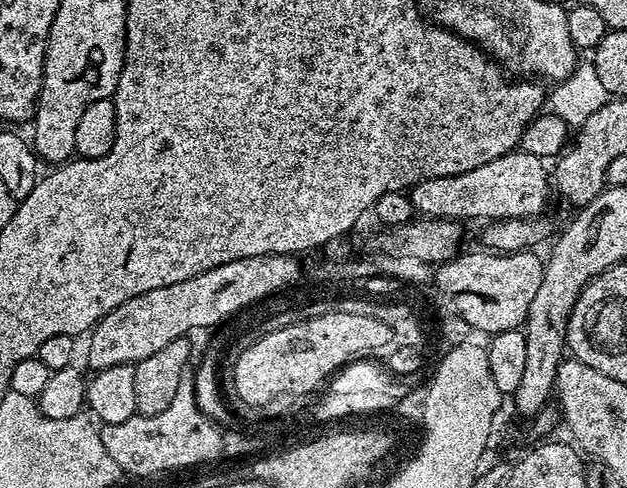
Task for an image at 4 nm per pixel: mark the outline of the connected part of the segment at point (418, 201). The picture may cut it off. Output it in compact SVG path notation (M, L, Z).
M516 149L497 157L497 161L485 161L485 165L477 165L477 169L469 169L469 173L461 173L453 177L433 177L429 181L421 181L410 188L411 204L420 216L428 219L483 219L482 221L498 221L501 219L533 219L544 214L551 195L553 199L553 179L545 168L544 160L533 153Z

